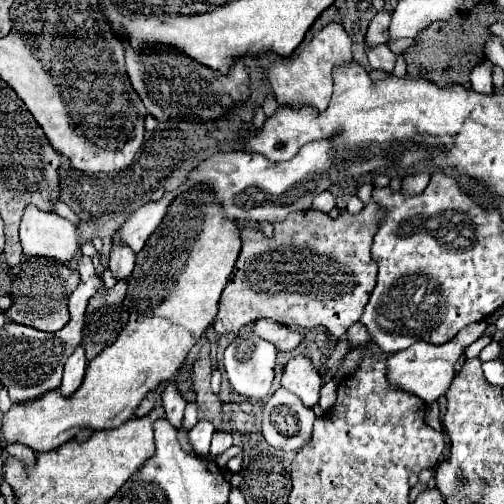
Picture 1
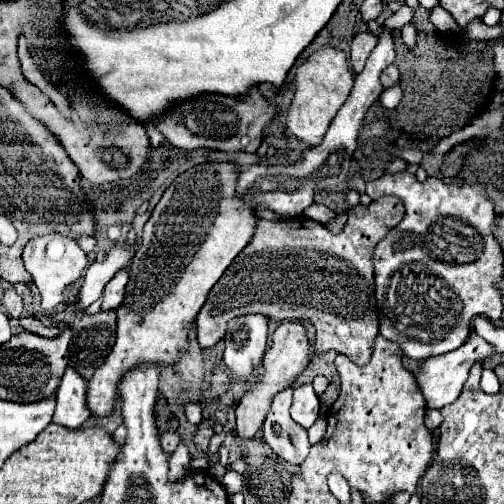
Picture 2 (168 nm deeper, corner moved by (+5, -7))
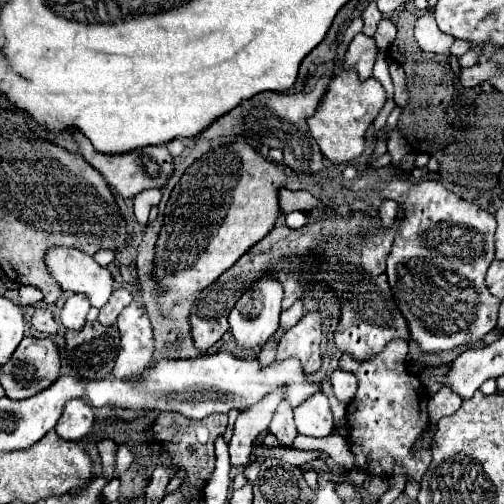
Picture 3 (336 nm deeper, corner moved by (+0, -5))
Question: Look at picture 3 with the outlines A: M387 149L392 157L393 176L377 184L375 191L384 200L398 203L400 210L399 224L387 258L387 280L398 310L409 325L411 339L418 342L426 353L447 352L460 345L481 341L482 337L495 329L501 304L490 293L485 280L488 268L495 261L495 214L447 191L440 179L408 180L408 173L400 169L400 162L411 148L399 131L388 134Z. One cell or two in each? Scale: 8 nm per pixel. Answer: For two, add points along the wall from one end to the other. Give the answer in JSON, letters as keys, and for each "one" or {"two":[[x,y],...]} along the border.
{"A":"one"}

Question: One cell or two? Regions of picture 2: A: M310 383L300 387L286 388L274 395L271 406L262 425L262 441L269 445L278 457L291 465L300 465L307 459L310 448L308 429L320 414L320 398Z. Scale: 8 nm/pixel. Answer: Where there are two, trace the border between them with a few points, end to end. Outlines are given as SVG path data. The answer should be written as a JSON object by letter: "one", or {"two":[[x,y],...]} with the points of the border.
{"A":{"two":[[292,388],[289,413],[295,421],[307,429]]}}

